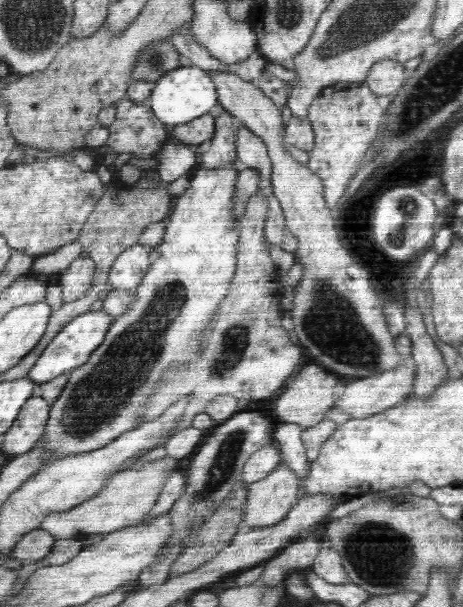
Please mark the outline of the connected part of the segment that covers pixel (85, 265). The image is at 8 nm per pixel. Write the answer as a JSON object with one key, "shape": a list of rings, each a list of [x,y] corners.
{"shape":[[[79,257],[60,273],[57,283],[62,287],[63,303],[70,304],[91,289],[95,270],[96,265],[89,257]]]}

